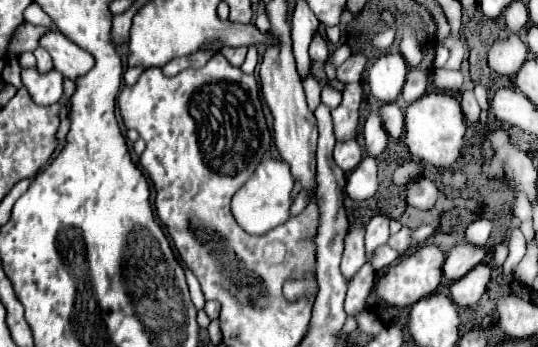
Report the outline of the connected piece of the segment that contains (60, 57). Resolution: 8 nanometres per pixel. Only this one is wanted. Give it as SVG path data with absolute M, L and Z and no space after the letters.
M53 28L41 36L39 46L51 54L55 70L61 72L65 78L75 80L77 76L93 68L93 56L81 50L77 44L73 44L71 40L67 40L61 32Z

